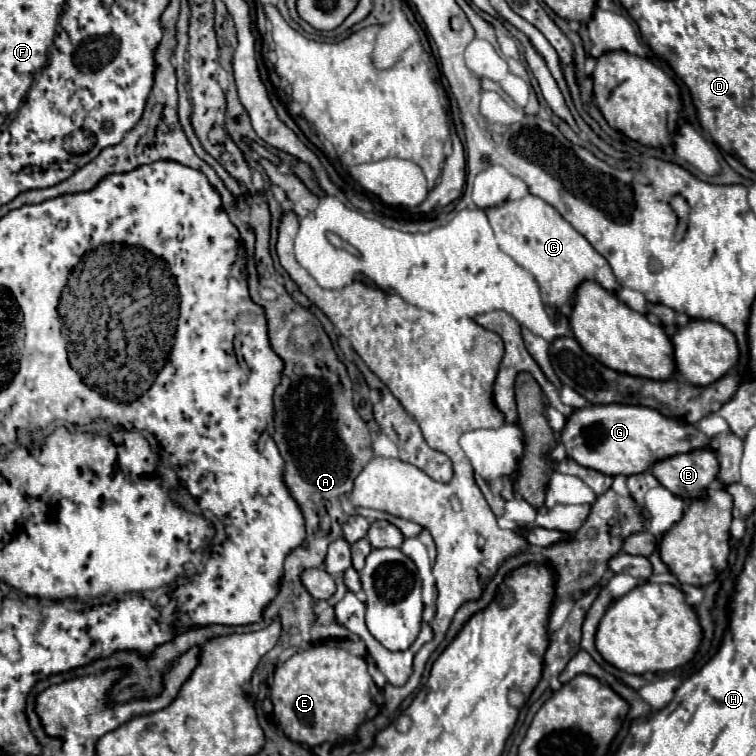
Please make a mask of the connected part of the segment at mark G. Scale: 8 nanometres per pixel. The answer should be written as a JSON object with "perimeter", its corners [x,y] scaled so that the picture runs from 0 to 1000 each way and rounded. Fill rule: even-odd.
{"perimeter":[[[808,533],[758,544],[742,573],[742,586],[747,589],[753,604],[766,615],[798,628],[832,631],[856,623],[864,612],[869,612],[869,607],[885,607],[885,602],[917,597],[917,591],[938,591],[940,583],[935,575],[927,575],[919,562],[901,560],[901,554],[885,554],[861,538]]]}

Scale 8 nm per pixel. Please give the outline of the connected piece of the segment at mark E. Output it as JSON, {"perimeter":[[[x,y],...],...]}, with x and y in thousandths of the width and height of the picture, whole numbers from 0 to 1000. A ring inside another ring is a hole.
{"perimeter":[[[422,851],[390,864],[364,885],[358,927],[374,970],[390,983],[417,988],[430,980],[467,978],[485,951],[485,940],[493,935],[493,922],[500,914],[480,872],[462,866],[451,856]]]}

